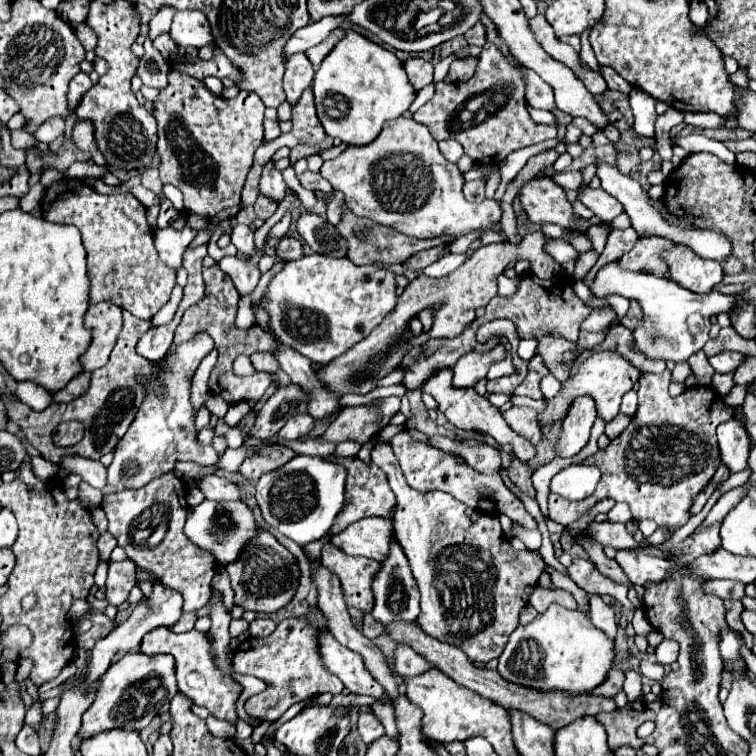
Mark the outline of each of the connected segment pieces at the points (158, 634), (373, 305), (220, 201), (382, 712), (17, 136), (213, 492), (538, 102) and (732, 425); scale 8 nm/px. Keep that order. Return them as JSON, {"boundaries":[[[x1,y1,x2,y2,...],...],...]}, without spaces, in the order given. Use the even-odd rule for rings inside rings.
{"boundaries":[[[159,627,159,629,149,631,143,637,139,649,145,655,157,655,157,653,173,655,179,693,189,697,195,705,209,709,209,713,215,715,217,719,225,719,229,723,237,721,235,705,237,705,237,699,239,699,243,687,219,671,219,667,215,665,215,655,211,651,211,645,209,645,209,639,205,633,195,631,195,629,189,633,173,633,167,627]],[[313,253,285,263,283,269,269,281,269,287,259,303,267,309,269,329,277,335,277,339,317,363,329,363,331,359,343,355,349,347,353,347,353,343,365,339,365,335,369,335,369,331,373,331,373,327,377,327,377,323,381,323,381,319,389,311,393,311,397,299,397,281,393,271,381,271,369,265,359,267,351,259,333,259]],[[175,69,169,71,169,85,159,91,153,101,153,115,157,119,157,153,159,153,159,175,163,183,175,185,183,193,185,211,197,213,203,217,213,217,227,207,239,205,241,189,245,177,253,165,255,149,263,143,263,111,265,105,259,95,242,90,236,98,221,99,213,95,203,81,197,81,189,75,181,75]],[[371,703,369,707,371,707,373,715,375,715,383,725,385,725,387,735,391,735,391,737,399,739,397,723,395,723,395,715,393,715,393,707,389,707,389,705,385,705,385,703]],[[11,131,11,145,13,147,27,147,27,145,37,145,37,141,31,137,31,133]],[[207,475,199,481,199,489,203,491,203,495,207,499,213,499,213,501,235,501,235,499,239,499,239,487,225,477]],[[521,67,527,83,527,103,533,109,545,109,545,111,555,111,555,101,553,101,553,89,531,69]],[[729,419,717,427,719,449,723,451,723,463,731,469,731,473,747,469,749,457,749,435,741,421]]]}

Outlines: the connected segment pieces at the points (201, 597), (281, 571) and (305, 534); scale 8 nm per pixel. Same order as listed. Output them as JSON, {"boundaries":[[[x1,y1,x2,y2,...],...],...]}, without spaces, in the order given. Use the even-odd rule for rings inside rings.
{"boundaries":[[[165,473,161,475,161,479,153,479,153,483,137,489,137,491,119,491,119,493,113,493,113,495,105,495,101,507,103,511,107,513,107,521,109,521,109,533,117,539,117,545,125,549,127,557,143,571,151,573,153,577,157,577,161,583,177,589,183,593,183,599,185,599,185,605,183,605,183,611,195,611,199,607,203,607,209,597,211,597,211,579,215,575,215,559,211,553,199,549,197,545,193,545,185,533,183,533,183,525,185,525,185,517,187,517,187,501,185,501,185,483,181,479,177,479,173,473],[167,517,167,533,163,537,163,541,155,547,155,545,149,545,149,537,153,535,153,531,157,529,157,525,161,523,161,519]],[[259,531,259,537,247,545,243,555,235,563,227,565,227,571,235,591,235,605,255,613,275,613,291,603,301,577,297,557,287,547,283,547,269,531]],[[295,457,297,459,291,459,277,471,261,475,257,483,257,503,269,527,291,537,295,543,305,545,329,537,329,527,343,507,347,471,343,465,321,457]]]}

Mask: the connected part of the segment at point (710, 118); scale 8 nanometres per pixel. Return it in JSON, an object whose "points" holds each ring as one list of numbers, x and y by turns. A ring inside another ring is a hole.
{"points":[[685,112,684,122,698,128,720,128,723,119,715,113]]}

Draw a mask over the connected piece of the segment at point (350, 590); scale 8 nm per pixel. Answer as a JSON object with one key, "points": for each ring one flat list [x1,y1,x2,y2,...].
{"points":[[333,543,323,545,321,561,327,569,339,575,347,605,353,605,363,613,371,613,373,611,371,583,377,575,377,569,381,569,381,563,367,557,345,555,339,547,333,547]]}

